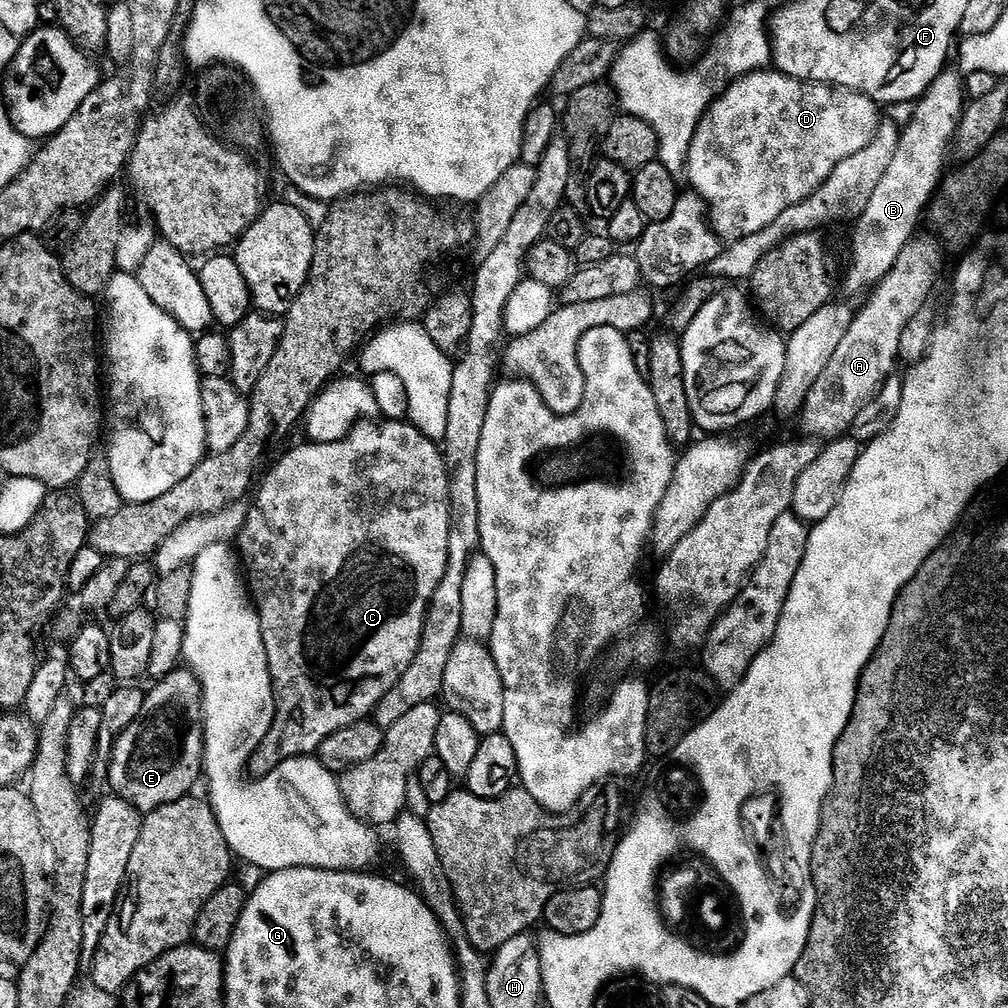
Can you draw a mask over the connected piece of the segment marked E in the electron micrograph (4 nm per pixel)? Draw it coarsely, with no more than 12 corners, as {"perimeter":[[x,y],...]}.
{"perimeter":[[200,682],[147,689],[110,749],[108,784],[141,814],[189,795],[204,767]]}

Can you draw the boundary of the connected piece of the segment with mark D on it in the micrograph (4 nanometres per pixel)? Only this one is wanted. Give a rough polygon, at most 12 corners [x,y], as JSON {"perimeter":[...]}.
{"perimeter":[[733,79],[688,180],[733,242],[871,142],[860,92]]}

